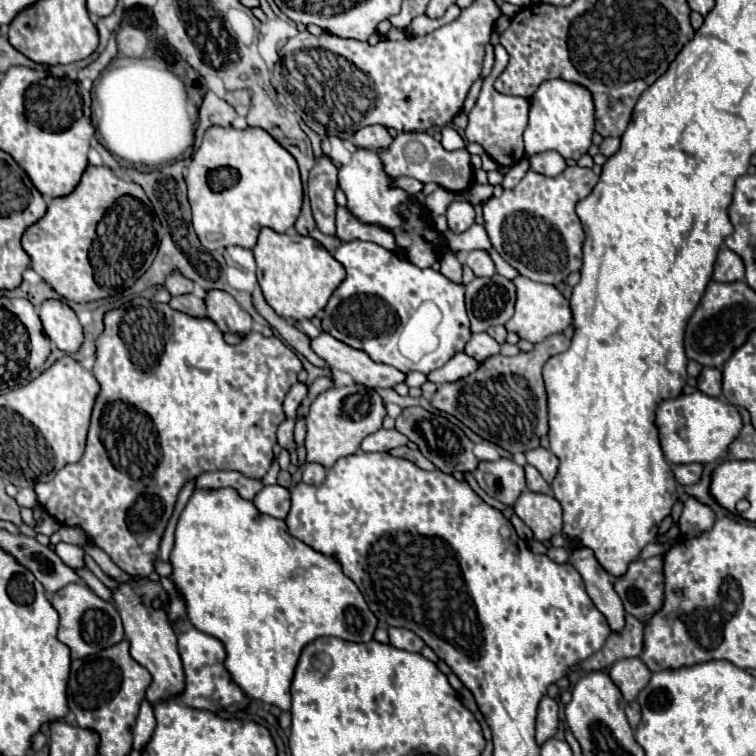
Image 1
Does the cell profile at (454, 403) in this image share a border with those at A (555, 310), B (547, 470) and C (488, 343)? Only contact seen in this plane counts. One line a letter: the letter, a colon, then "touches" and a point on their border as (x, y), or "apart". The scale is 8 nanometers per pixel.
A: touches (548, 335)
B: touches (530, 449)
C: touches (490, 357)

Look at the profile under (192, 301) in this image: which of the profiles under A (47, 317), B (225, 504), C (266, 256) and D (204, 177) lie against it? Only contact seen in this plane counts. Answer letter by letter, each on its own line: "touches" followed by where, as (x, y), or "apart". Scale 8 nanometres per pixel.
A: apart
B: apart
C: apart
D: apart

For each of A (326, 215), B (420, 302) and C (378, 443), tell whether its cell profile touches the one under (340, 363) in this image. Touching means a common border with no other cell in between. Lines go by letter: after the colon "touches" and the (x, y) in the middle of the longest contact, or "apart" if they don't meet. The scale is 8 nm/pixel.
A: apart
B: touches (363, 351)
C: apart

